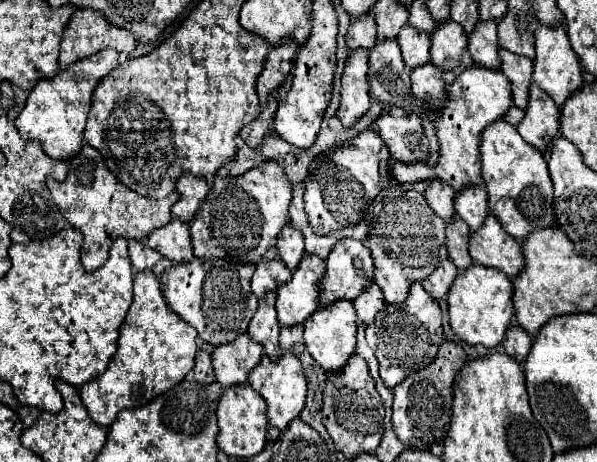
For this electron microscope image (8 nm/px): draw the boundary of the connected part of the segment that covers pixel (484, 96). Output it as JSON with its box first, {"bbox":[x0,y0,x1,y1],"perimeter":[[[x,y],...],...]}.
{"bbox":[392,66,512,192],"perimeter":[[[470,66],[448,86],[448,102],[442,112],[432,116],[436,136],[440,140],[440,160],[434,167],[428,164],[402,164],[392,162],[392,174],[399,183],[415,183],[420,180],[442,180],[456,192],[470,186],[480,186],[480,138],[482,130],[500,120],[512,106],[510,82],[500,70],[488,70],[482,66]]]}

